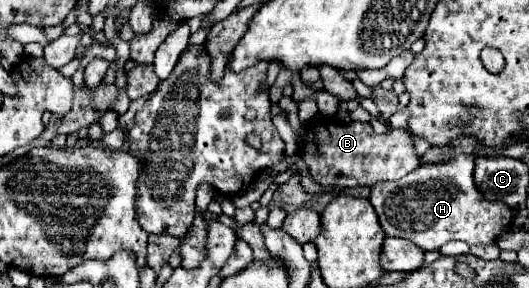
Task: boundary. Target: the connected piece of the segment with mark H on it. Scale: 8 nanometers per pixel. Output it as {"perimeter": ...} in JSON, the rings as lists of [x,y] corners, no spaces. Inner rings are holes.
{"perimeter":[[[457,155],[447,163],[421,163],[409,175],[397,181],[383,181],[371,187],[369,201],[389,237],[413,241],[423,251],[437,251],[447,241],[465,241],[469,245],[487,245],[501,231],[511,227],[511,209],[481,197],[473,183],[473,155]]]}

